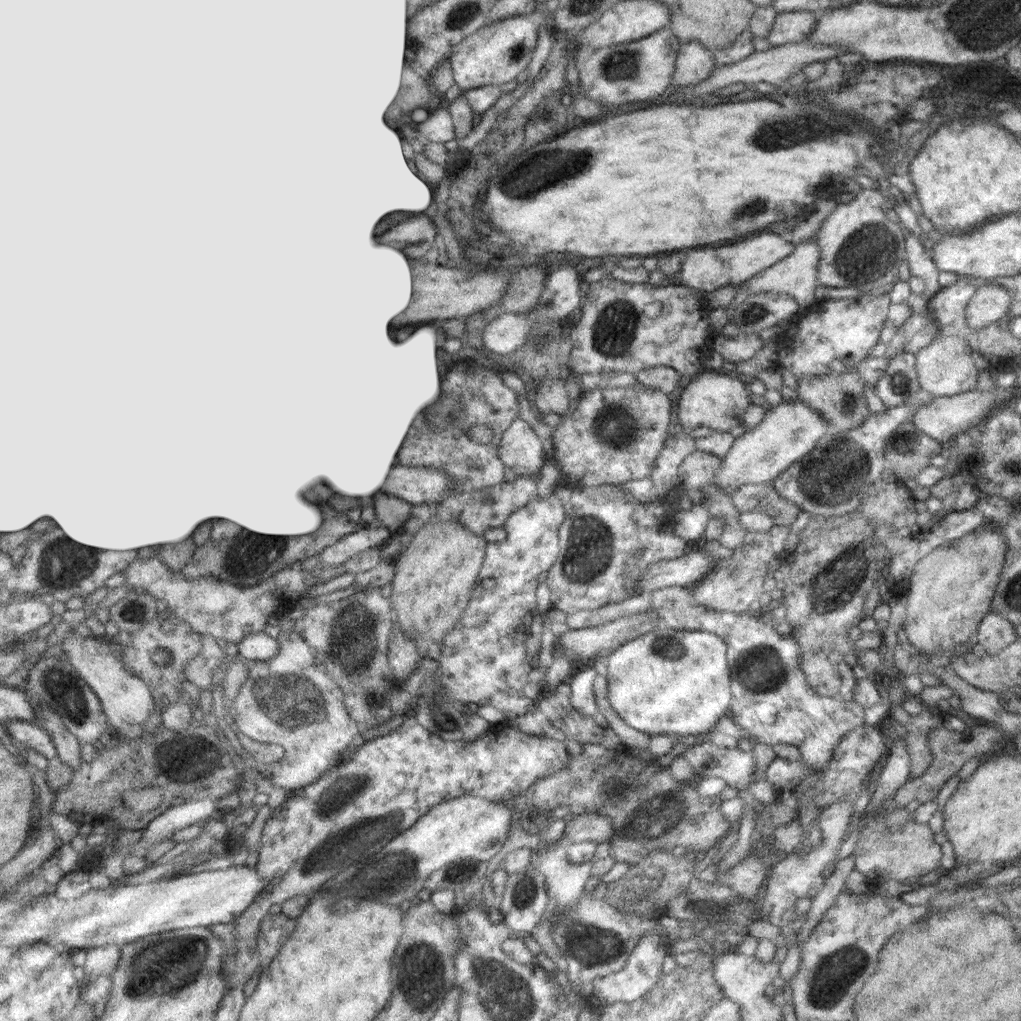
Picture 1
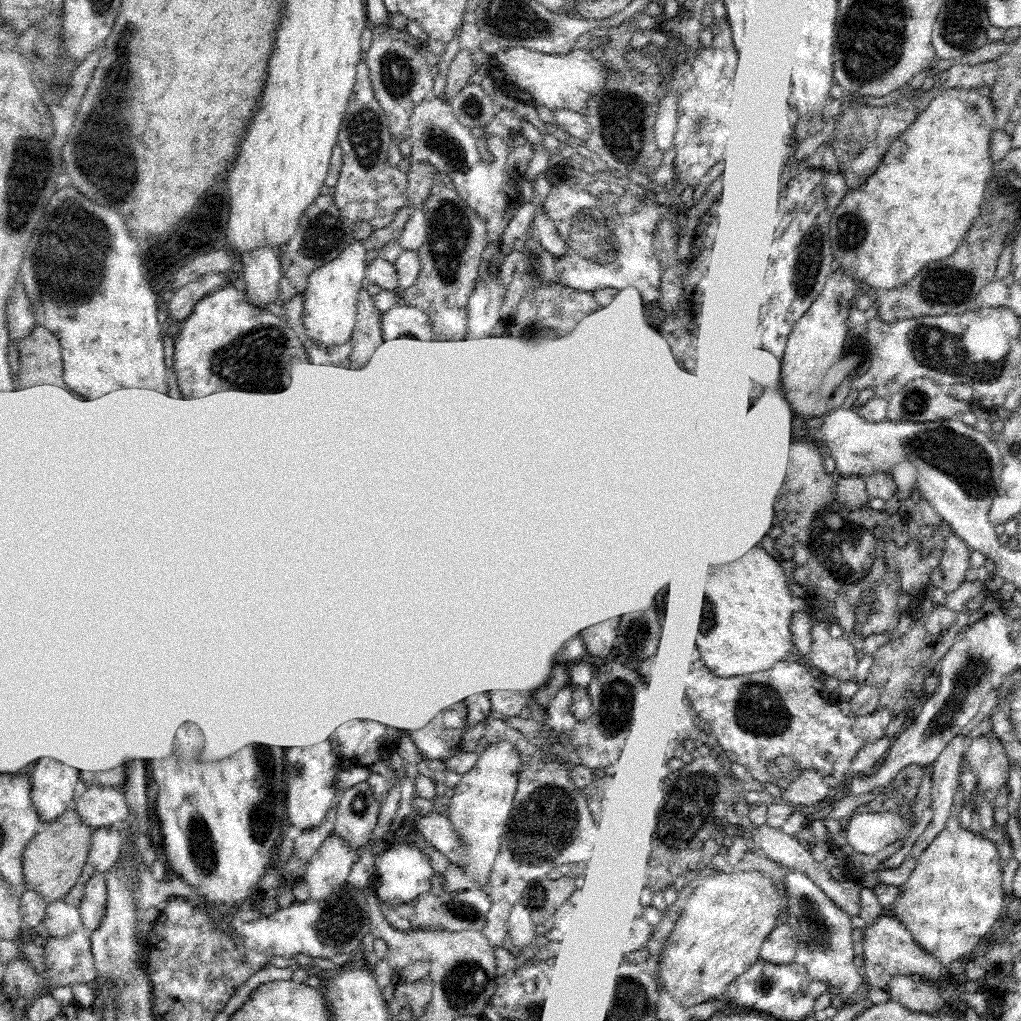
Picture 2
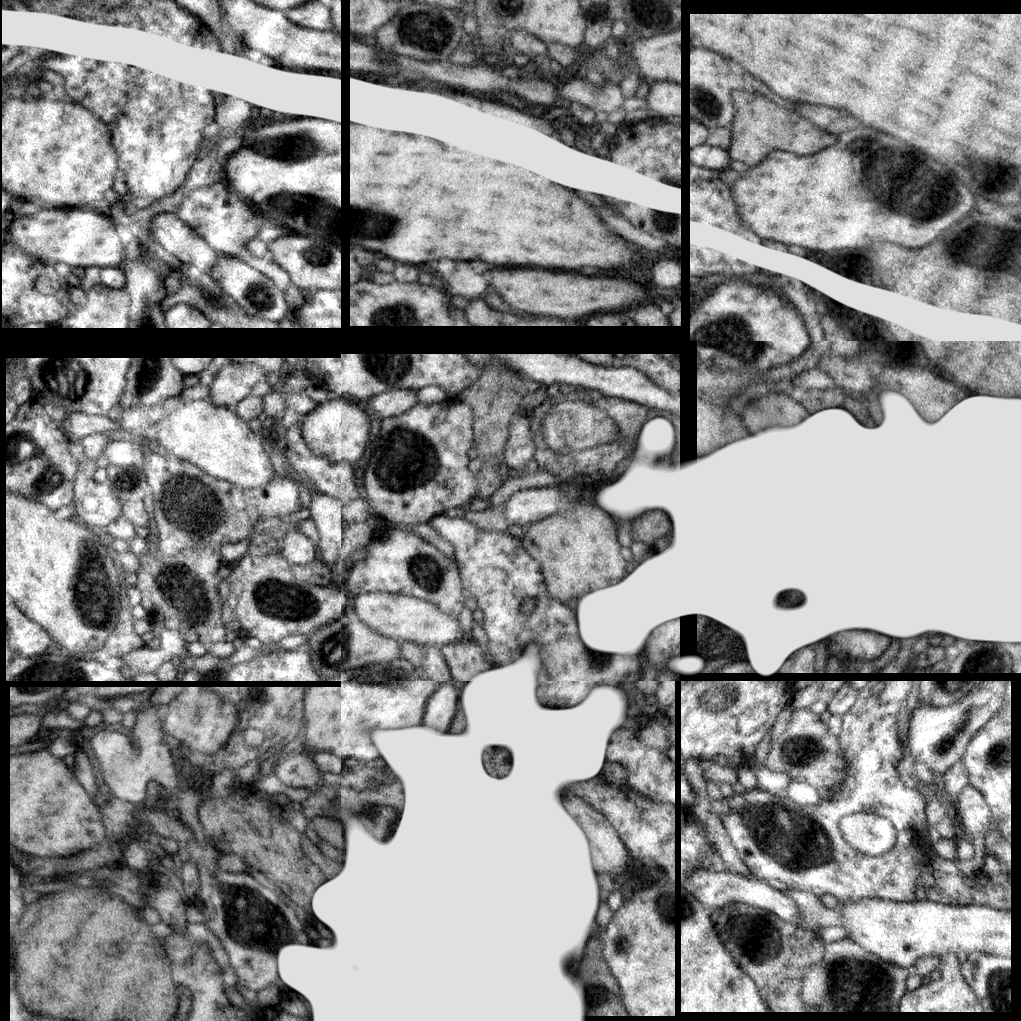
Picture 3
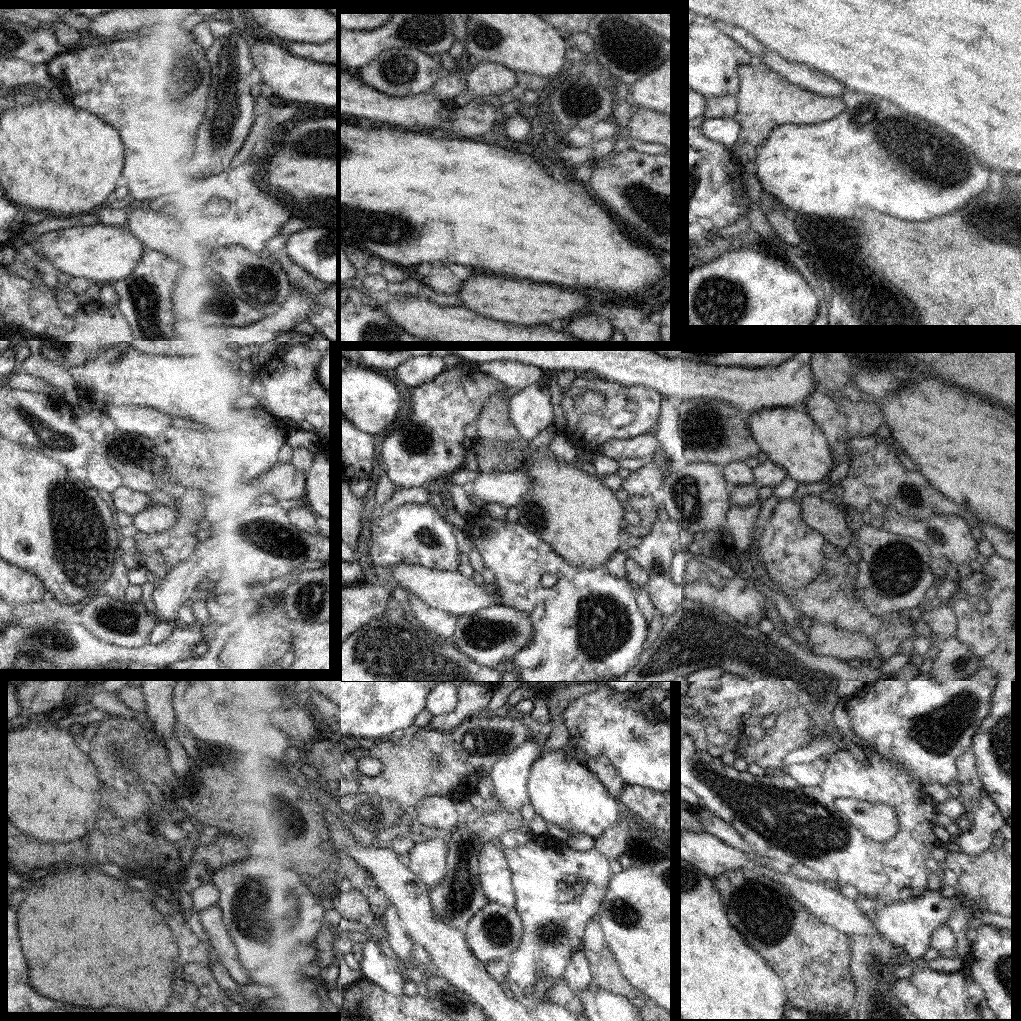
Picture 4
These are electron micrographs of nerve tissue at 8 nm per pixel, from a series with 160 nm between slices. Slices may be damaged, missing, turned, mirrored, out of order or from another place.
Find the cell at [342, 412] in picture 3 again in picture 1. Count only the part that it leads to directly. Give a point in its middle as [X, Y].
[717, 401]

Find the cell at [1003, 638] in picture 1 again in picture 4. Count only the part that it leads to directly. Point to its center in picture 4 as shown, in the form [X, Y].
[13, 584]

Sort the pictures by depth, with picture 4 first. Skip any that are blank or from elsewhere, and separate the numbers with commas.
4, 3, 2, 1

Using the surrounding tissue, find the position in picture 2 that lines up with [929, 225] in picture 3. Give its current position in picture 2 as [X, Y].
[104, 205]

